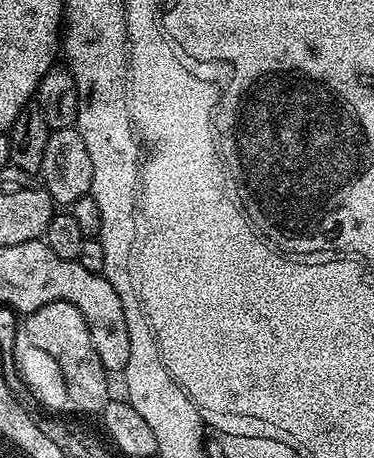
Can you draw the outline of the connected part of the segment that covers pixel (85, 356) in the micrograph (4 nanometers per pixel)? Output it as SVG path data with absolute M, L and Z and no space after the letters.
M54 301L50 305L42 305L42 309L32 311L22 319L22 331L28 334L27 342L31 346L50 353L58 361L62 369L62 376L65 378L65 392L68 395L68 402L71 410L85 411L92 415L103 412L110 398L108 392L108 379L110 373L102 365L98 353L94 349L92 334L88 328L86 317L74 309L66 301Z

